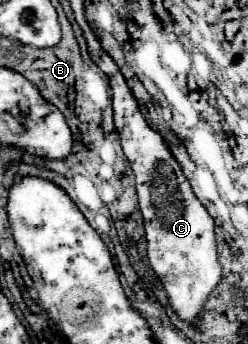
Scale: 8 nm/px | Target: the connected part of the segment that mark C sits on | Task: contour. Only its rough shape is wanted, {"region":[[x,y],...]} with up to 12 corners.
{"region":[[86,25],[108,75],[136,177],[148,259],[194,323],[220,283],[214,221],[124,75]]}

